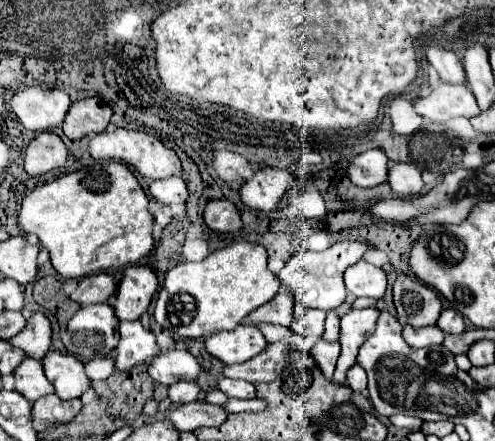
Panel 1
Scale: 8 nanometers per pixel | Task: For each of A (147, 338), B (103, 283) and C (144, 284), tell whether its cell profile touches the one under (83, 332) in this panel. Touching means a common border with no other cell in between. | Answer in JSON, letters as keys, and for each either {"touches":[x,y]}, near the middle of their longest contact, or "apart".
{"A":{"touches":[119,335]},"B":{"touches":[93,303]},"C":{"touches":[114,311]}}

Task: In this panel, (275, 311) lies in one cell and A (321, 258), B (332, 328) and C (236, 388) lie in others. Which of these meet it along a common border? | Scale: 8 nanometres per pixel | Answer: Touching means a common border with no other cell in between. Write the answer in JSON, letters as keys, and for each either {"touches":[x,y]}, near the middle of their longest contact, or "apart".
{"A":{"touches":[289,291]},"B":"apart","C":"apart"}

